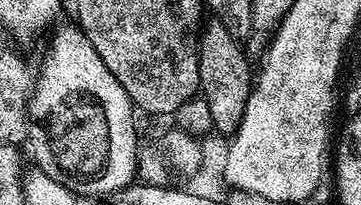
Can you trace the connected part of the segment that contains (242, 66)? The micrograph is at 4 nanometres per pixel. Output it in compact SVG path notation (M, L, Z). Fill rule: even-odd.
M208 20L203 23L198 35L198 76L200 77L199 93L208 102L212 125L225 136L235 134L244 115L248 98L254 85L254 70L248 67L248 58L244 55L241 43L221 22Z

